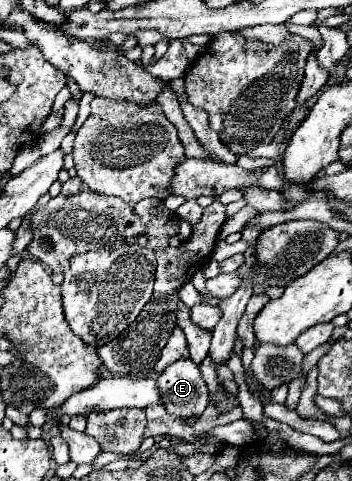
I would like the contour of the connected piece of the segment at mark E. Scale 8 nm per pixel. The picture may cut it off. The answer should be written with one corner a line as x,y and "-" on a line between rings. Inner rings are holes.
179,359
169,365
159,375
157,389
161,391
161,405
165,411
185,421
191,417
201,417
209,405
207,385
199,367
191,359

